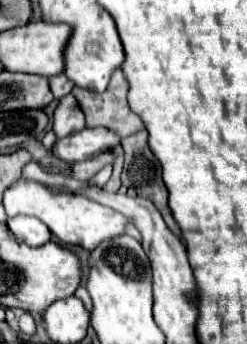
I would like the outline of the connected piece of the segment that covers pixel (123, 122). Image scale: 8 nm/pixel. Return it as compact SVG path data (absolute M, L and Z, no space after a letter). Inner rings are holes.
M121 70L113 72L107 90L101 94L75 86L75 96L79 98L79 104L87 116L87 126L105 126L115 130L119 136L131 136L137 130L143 130L143 120L129 108L127 90L129 84Z

